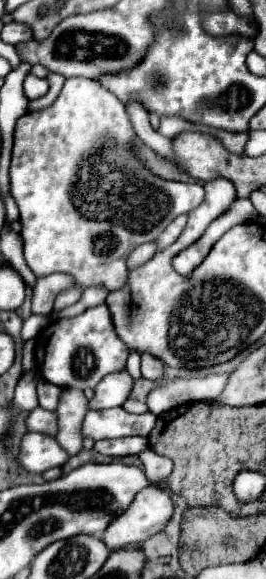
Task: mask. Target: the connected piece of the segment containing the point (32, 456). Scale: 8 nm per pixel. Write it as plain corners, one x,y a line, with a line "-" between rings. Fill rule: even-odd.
29,432
21,442
19,460
27,472
41,474
49,468
63,466
69,460
69,454
57,444
55,438
39,432

